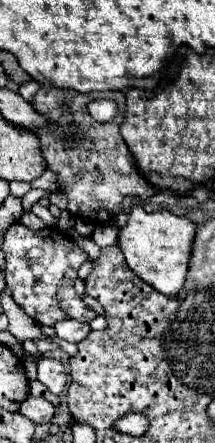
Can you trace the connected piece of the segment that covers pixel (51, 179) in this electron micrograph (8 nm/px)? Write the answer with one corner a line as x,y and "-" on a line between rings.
45,169
41,177
37,177
31,187
39,187
39,189
45,189
45,191
55,191
59,187
59,175
53,171
53,169

